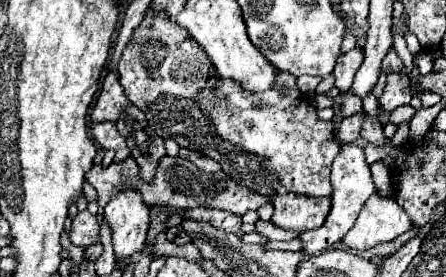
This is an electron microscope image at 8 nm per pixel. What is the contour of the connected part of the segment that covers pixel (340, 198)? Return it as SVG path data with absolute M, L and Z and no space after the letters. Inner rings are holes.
M343 144L341 146L341 152L337 154L337 158L331 166L331 186L333 186L333 194L331 194L333 206L331 206L331 212L329 212L325 224L317 230L307 230L299 236L303 240L303 252L307 252L311 256L321 254L323 250L329 250L335 242L339 242L347 234L347 230L351 230L351 226L355 224L359 210L365 204L365 200L371 194L375 194L375 186L371 180L369 164L365 162L363 148L359 148L355 144Z

